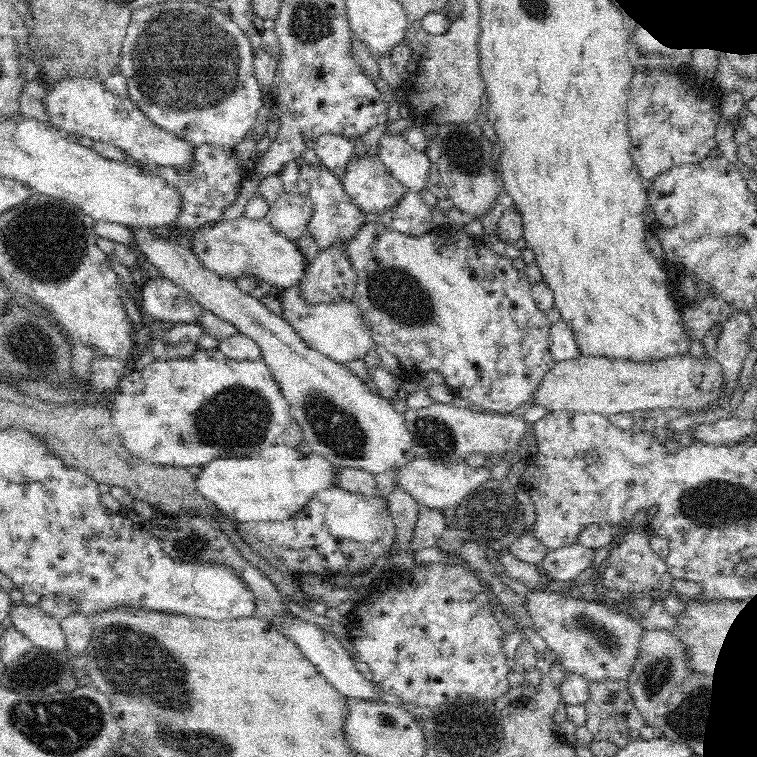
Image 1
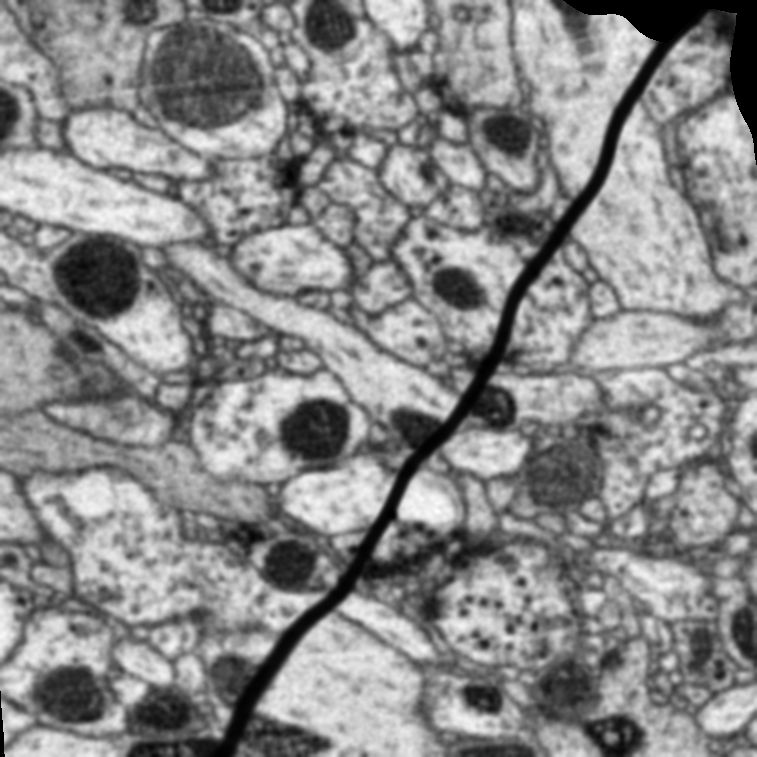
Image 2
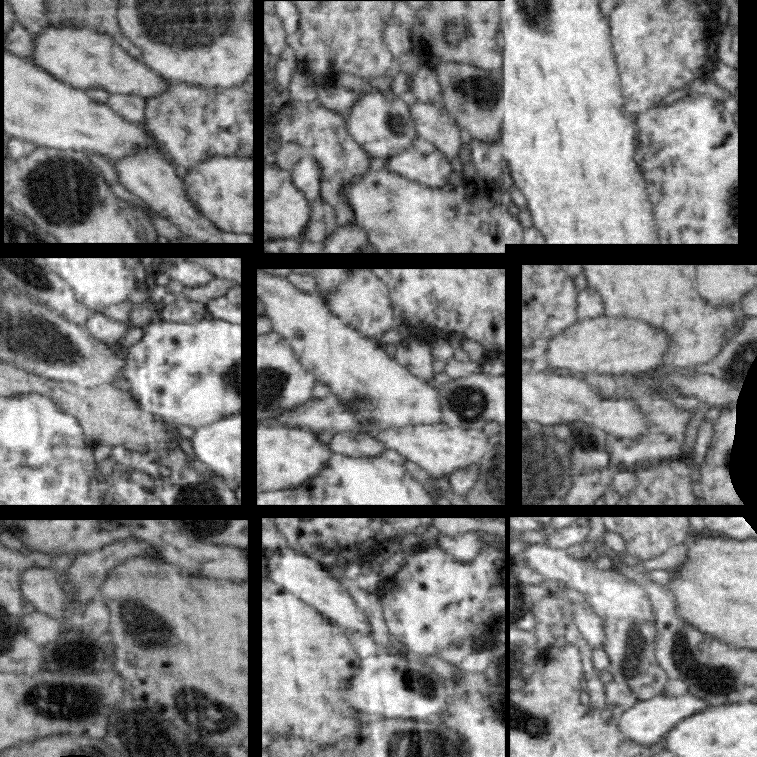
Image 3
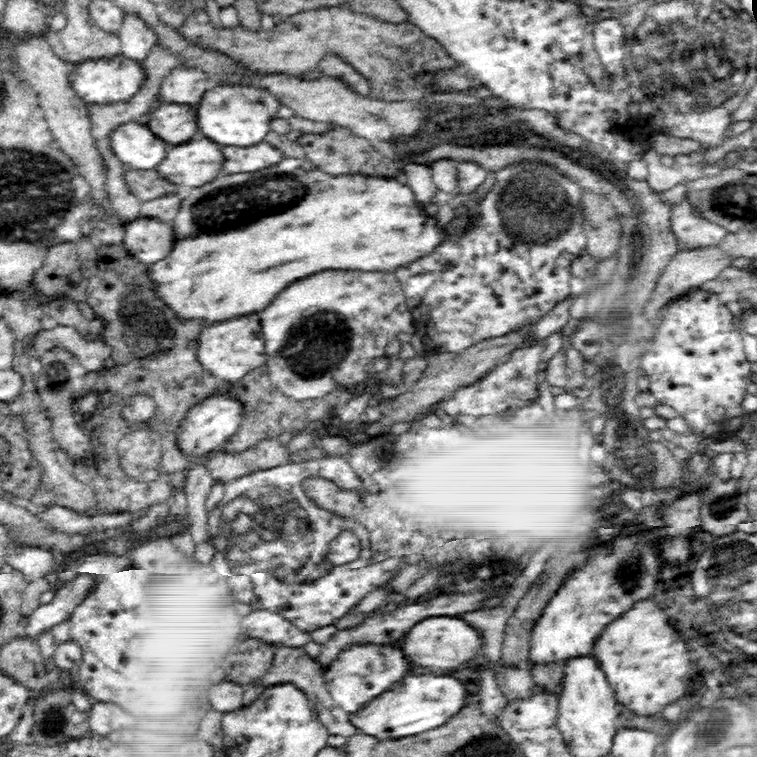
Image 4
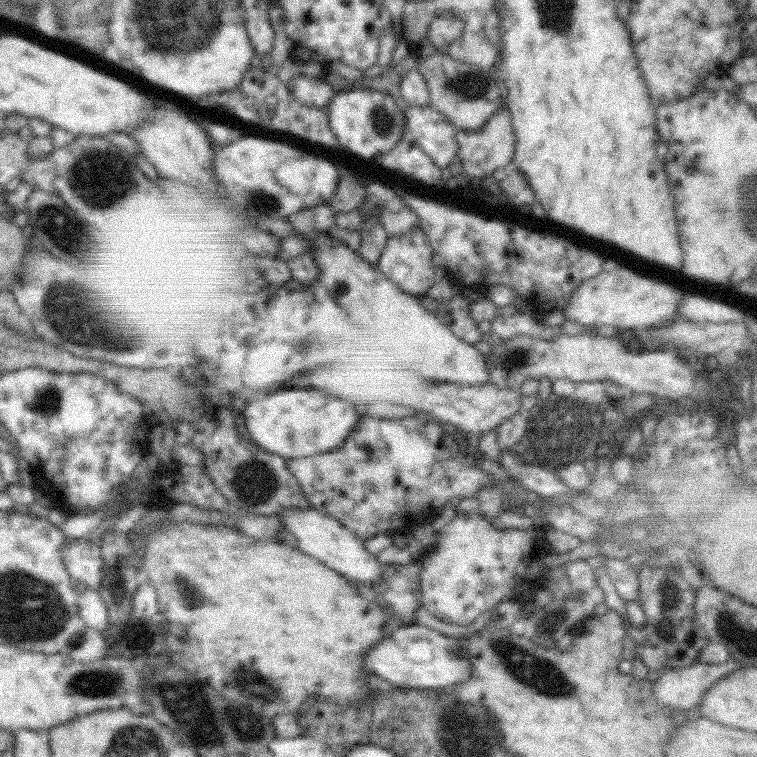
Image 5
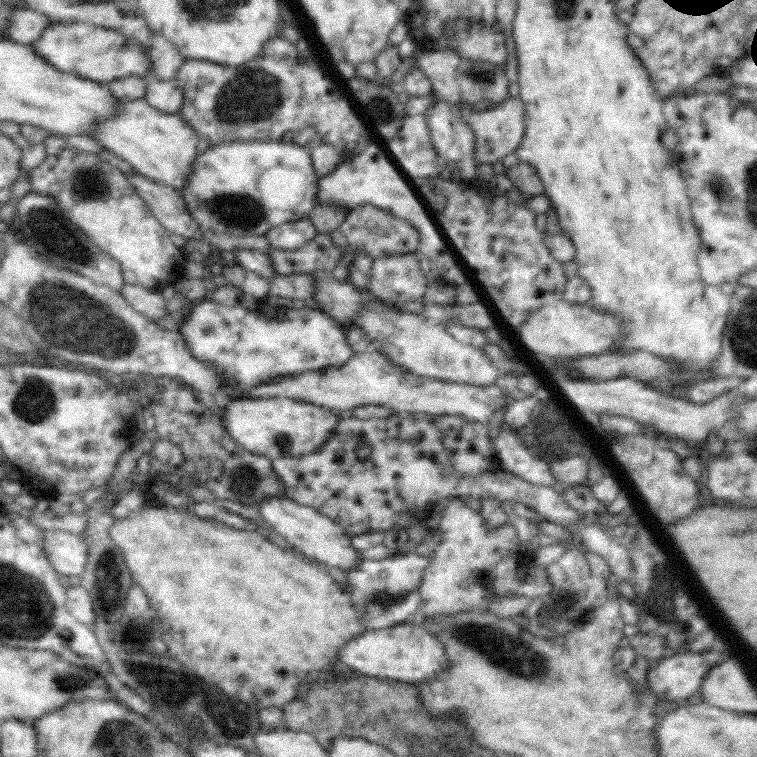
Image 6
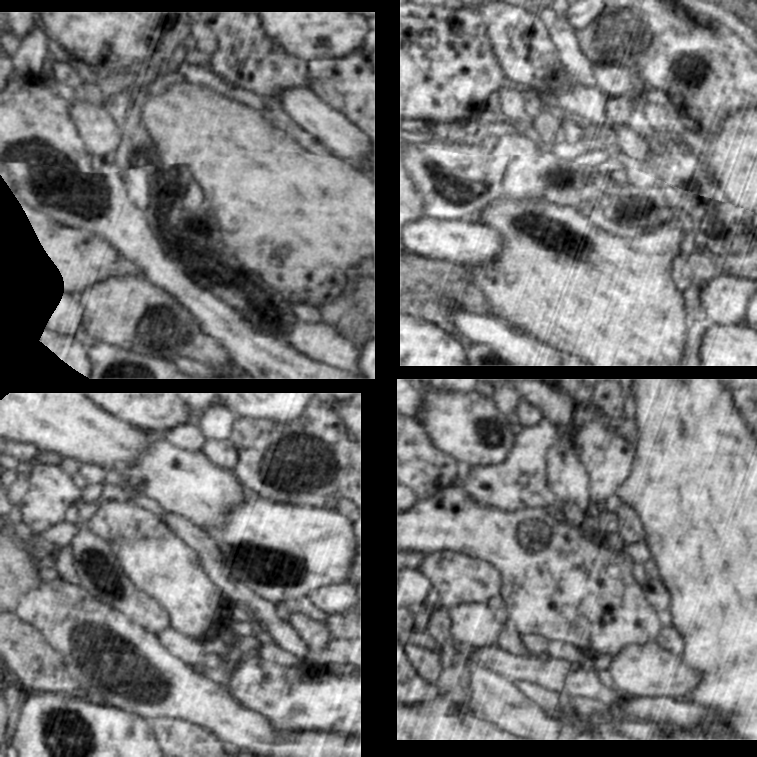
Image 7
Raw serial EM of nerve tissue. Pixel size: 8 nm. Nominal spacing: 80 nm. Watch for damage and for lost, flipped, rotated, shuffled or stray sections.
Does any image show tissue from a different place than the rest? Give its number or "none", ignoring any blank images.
4

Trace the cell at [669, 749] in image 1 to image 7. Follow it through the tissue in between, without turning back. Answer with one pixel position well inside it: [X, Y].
[727, 298]

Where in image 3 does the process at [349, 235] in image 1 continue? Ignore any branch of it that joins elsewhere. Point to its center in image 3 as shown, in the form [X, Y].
[194, 124]

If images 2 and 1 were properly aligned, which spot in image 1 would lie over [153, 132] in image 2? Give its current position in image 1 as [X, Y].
[120, 106]

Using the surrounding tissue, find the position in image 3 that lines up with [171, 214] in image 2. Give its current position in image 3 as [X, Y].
[142, 137]

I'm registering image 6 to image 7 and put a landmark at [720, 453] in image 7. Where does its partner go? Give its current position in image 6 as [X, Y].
[610, 102]

